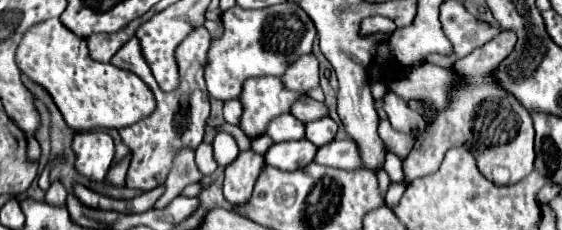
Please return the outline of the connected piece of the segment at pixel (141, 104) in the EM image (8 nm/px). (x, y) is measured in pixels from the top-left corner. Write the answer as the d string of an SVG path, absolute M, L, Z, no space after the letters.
M50 18L42 24L36 24L24 34L16 52L16 62L24 74L28 74L34 82L44 86L52 94L66 124L78 132L94 130L94 128L120 130L124 126L132 126L134 122L140 122L140 118L148 118L148 114L156 110L156 98L152 90L148 90L148 86L140 78L136 78L136 74L132 74L130 70L120 70L112 64L100 64L92 60L89 56L87 41L72 34L58 18Z

